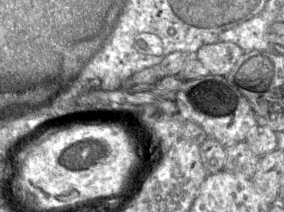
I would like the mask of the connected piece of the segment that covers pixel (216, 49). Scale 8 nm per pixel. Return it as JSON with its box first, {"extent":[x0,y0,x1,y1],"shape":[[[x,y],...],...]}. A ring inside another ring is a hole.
{"extent":[196,41,245,74],"shape":[[[218,41],[202,46],[196,58],[208,65],[213,73],[231,74],[245,51],[233,42]]]}

